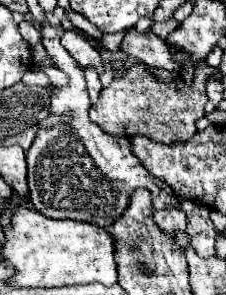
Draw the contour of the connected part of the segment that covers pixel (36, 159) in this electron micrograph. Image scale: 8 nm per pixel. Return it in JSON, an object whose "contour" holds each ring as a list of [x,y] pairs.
{"contour":[[[46,20],[40,24],[40,32],[48,60],[54,68],[62,70],[70,78],[66,86],[46,86],[50,90],[48,108],[50,114],[68,116],[70,122],[56,124],[54,128],[40,128],[30,150],[26,152],[28,198],[32,202],[32,208],[48,218],[72,218],[108,228],[114,220],[122,216],[128,204],[128,196],[136,188],[148,188],[152,192],[152,202],[156,210],[166,206],[180,206],[178,196],[170,190],[170,186],[154,178],[132,154],[128,138],[104,134],[94,122],[90,122],[90,98],[86,94],[84,70],[60,44],[64,30],[50,26],[50,22]]]}

